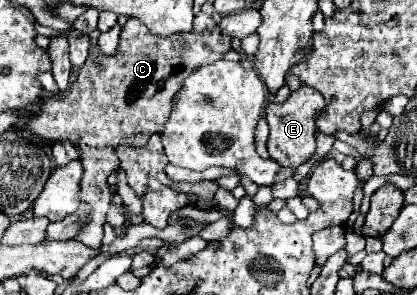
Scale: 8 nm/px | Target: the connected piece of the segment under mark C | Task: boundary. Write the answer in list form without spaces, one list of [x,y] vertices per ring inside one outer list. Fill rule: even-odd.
[[[129,18],[127,24],[121,30],[119,36],[119,48],[113,56],[105,56],[99,48],[99,44],[91,46],[91,54],[87,62],[81,66],[75,82],[67,90],[67,96],[57,94],[49,98],[41,98],[41,106],[37,112],[27,114],[27,128],[37,134],[39,138],[45,140],[67,140],[79,148],[81,152],[81,162],[83,162],[83,178],[81,178],[81,200],[91,204],[91,222],[77,234],[75,240],[99,248],[101,238],[103,238],[103,224],[105,224],[105,214],[111,206],[113,190],[107,184],[107,176],[119,168],[119,158],[115,148],[125,144],[127,138],[135,134],[145,134],[151,136],[155,132],[163,132],[163,124],[167,122],[167,116],[171,114],[171,98],[179,90],[179,84],[183,84],[183,76],[189,76],[195,68],[203,64],[211,64],[223,54],[231,50],[231,36],[223,34],[217,26],[211,30],[203,32],[187,32],[187,34],[171,34],[171,36],[155,36],[147,30],[145,24],[141,24],[135,18]]]

